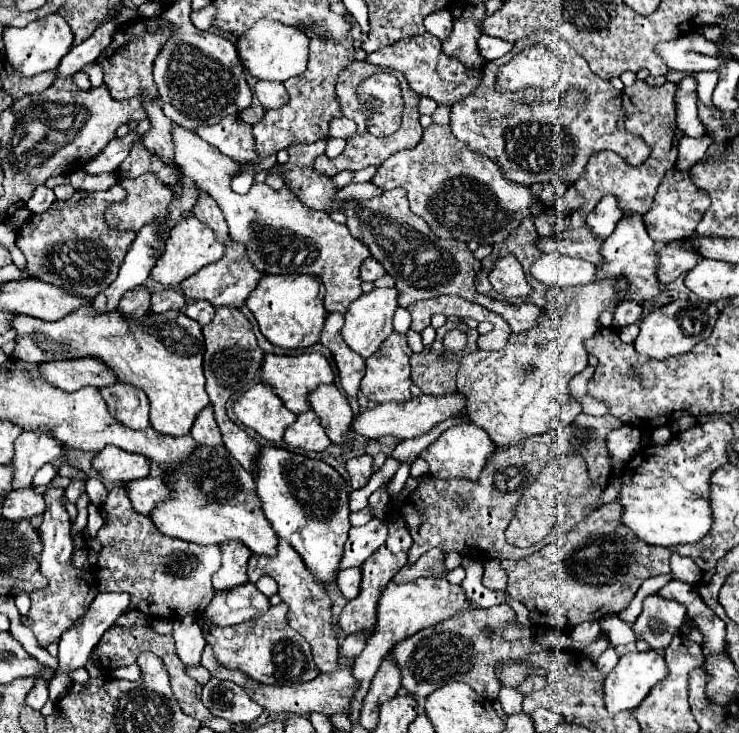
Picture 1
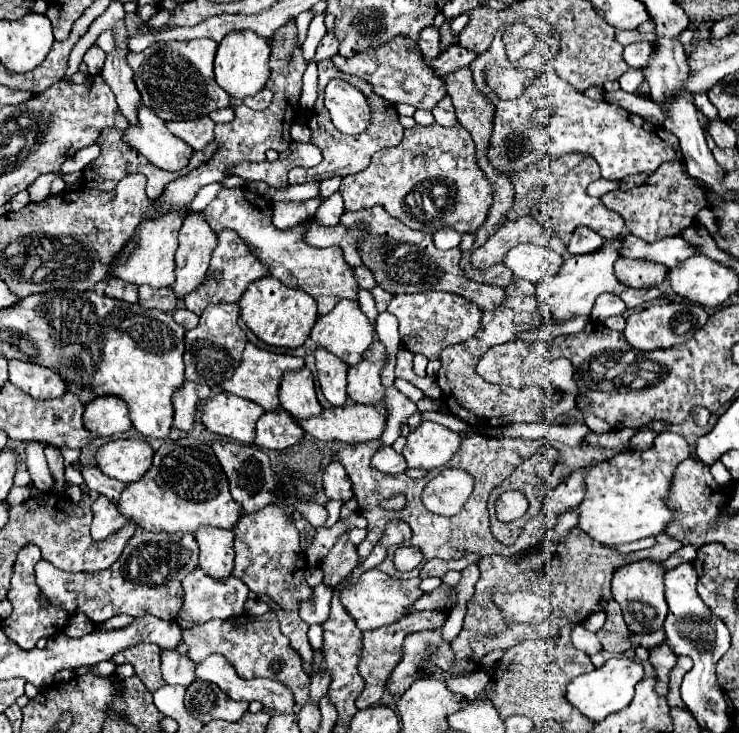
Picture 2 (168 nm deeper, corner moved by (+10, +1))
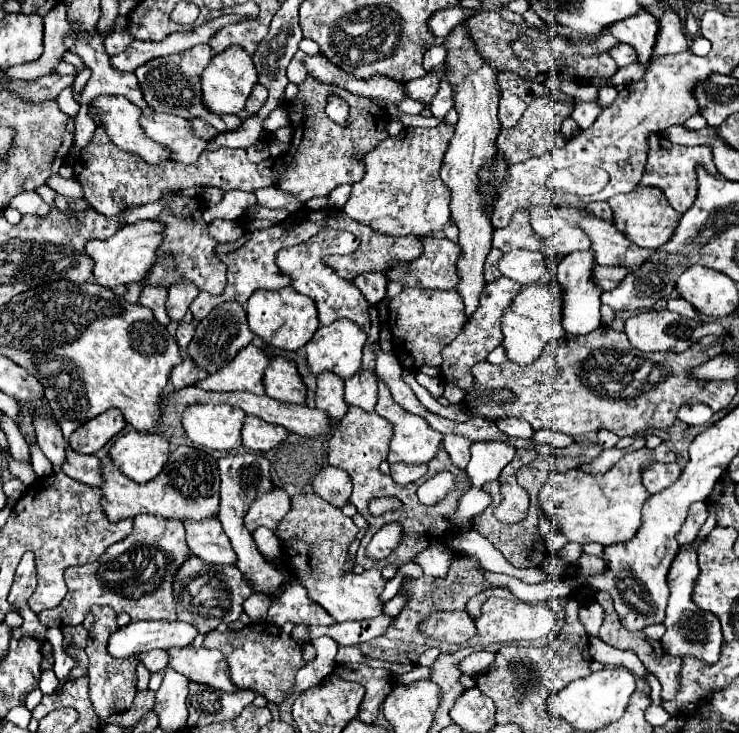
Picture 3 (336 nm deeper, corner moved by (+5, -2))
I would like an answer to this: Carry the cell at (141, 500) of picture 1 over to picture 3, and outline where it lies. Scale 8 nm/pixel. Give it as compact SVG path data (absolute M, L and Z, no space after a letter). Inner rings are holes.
M67 449L63 473L67 473L71 479L85 483L85 485L91 485L91 487L101 485L99 459L95 455L81 455L81 453L75 453L73 449Z

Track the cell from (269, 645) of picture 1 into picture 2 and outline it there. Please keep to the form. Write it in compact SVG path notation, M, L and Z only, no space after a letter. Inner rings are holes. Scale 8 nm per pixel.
M274 610L262 616L242 614L228 620L210 620L182 630L182 642L188 646L188 658L192 662L204 660L204 656L220 654L236 668L240 678L272 678L286 684L294 692L296 704L302 708L310 698L310 676L302 668L302 658L290 646L290 640L280 632L278 616Z

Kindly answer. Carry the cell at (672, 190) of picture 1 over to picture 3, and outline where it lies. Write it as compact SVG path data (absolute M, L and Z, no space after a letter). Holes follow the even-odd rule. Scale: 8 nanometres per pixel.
M637 187L631 193L611 197L607 203L613 209L613 223L615 223L615 227L619 227L619 231L629 241L633 241L635 245L645 247L649 251L665 245L671 239L671 235L675 233L675 229L679 225L679 219L681 219L681 213L677 213L667 203L663 191L657 189L657 187Z

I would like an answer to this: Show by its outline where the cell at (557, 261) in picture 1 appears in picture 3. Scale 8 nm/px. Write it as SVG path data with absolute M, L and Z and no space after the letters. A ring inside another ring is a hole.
M513 249L505 253L499 259L497 267L503 277L509 277L521 285L535 283L547 273L543 255L539 255L539 251L525 251L525 249Z

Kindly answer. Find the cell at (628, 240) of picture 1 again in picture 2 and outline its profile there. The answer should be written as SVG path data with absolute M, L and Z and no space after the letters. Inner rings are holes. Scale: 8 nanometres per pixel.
M614 238L610 242L604 242L604 248L600 252L592 252L588 256L572 256L564 262L562 270L554 276L544 278L538 284L536 296L538 296L538 310L546 318L548 324L558 324L562 320L570 320L576 316L590 316L594 302L600 294L616 294L626 302L626 308L640 306L642 302L648 302L652 298L668 298L659 288L647 289L628 288L626 284L620 284L620 280L614 274L614 264L620 260L620 238Z

